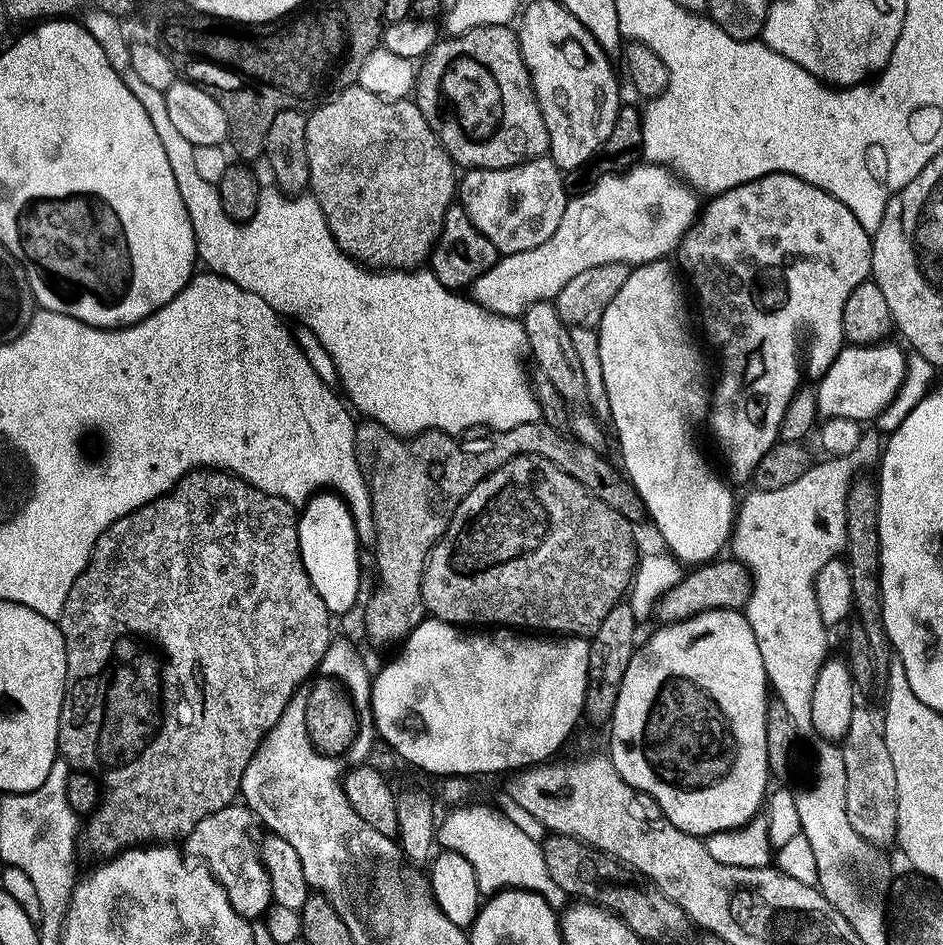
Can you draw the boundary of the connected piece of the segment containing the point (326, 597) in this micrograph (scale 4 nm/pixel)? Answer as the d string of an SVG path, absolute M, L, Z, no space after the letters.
M331 490L315 493L303 505L298 516L298 542L302 562L306 566L306 574L314 590L318 590L318 596L322 598L322 602L326 602L328 611L333 614L350 611L360 596L360 544L356 541L356 527L358 527L358 521L349 510L348 503Z

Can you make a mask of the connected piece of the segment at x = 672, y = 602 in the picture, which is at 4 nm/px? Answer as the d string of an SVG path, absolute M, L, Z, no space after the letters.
M718 558L685 573L680 581L664 595L654 609L661 623L676 623L710 609L730 608L742 610L752 595L752 581L745 565L735 558Z

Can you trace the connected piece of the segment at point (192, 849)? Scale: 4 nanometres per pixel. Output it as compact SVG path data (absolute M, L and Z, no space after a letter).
M233 802L202 818L202 822L198 822L198 826L194 826L194 830L186 834L187 855L208 865L217 882L226 890L230 906L234 906L234 910L238 910L238 914L249 922L263 917L273 905L270 874L264 868L257 845L252 845L252 836L248 833L251 824L254 824L252 812Z

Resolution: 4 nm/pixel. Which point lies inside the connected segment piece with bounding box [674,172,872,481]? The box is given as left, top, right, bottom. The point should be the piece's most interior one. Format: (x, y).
(773, 261)

